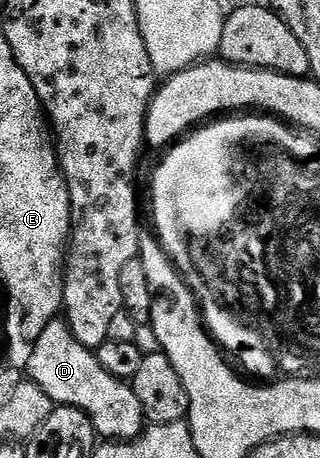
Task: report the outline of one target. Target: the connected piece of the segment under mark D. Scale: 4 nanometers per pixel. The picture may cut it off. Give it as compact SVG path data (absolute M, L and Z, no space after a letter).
M56 318L50 322L44 333L40 333L40 337L33 340L31 347L34 348L30 351L30 360L24 364L25 370L30 370L29 382L40 385L51 404L80 409L92 421L95 432L106 441L129 441L137 439L142 434L144 416L133 386L129 382L112 377L112 373L108 373L108 369L100 365L97 354L91 348L80 345L80 341L76 341L65 321Z

